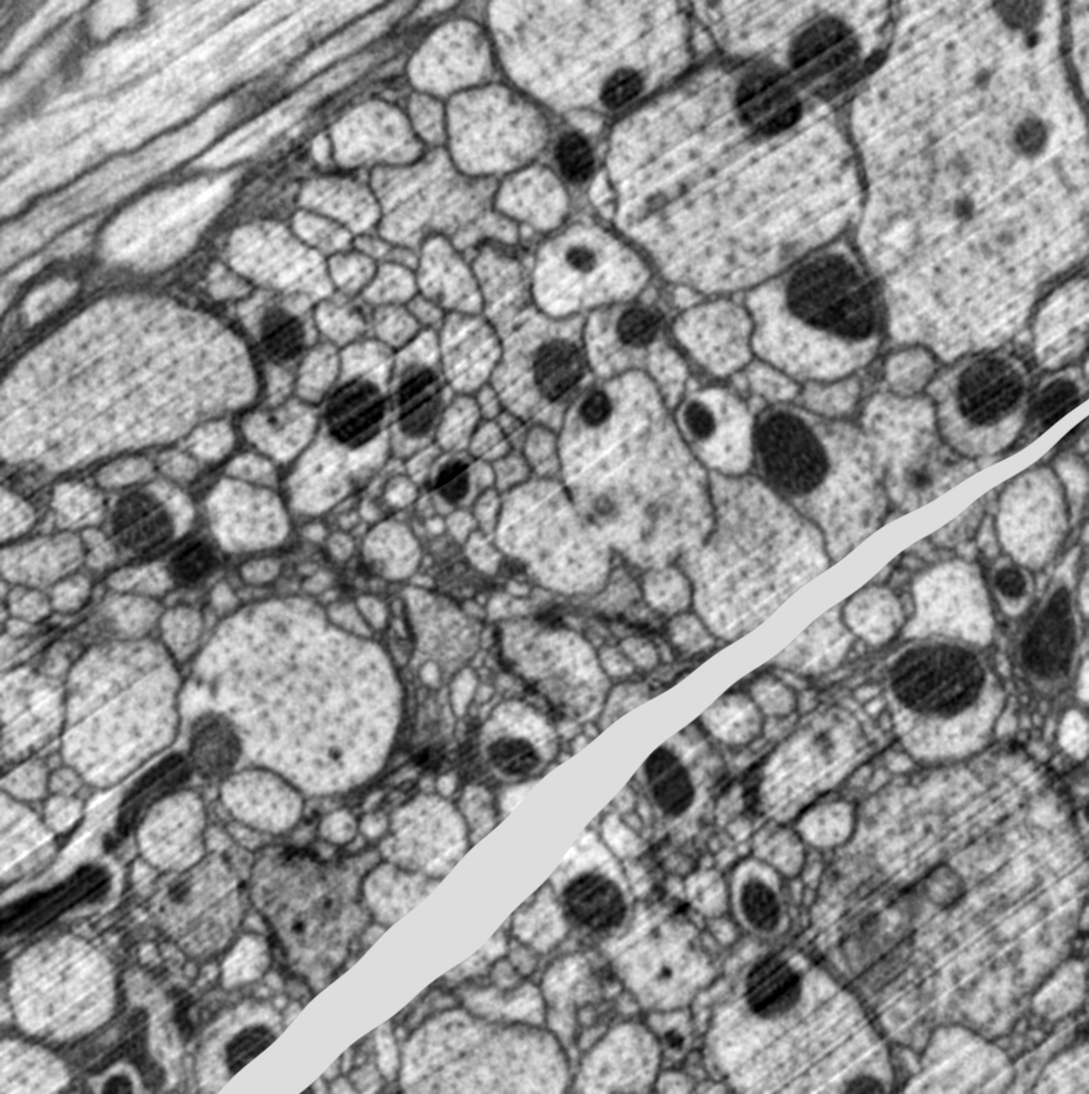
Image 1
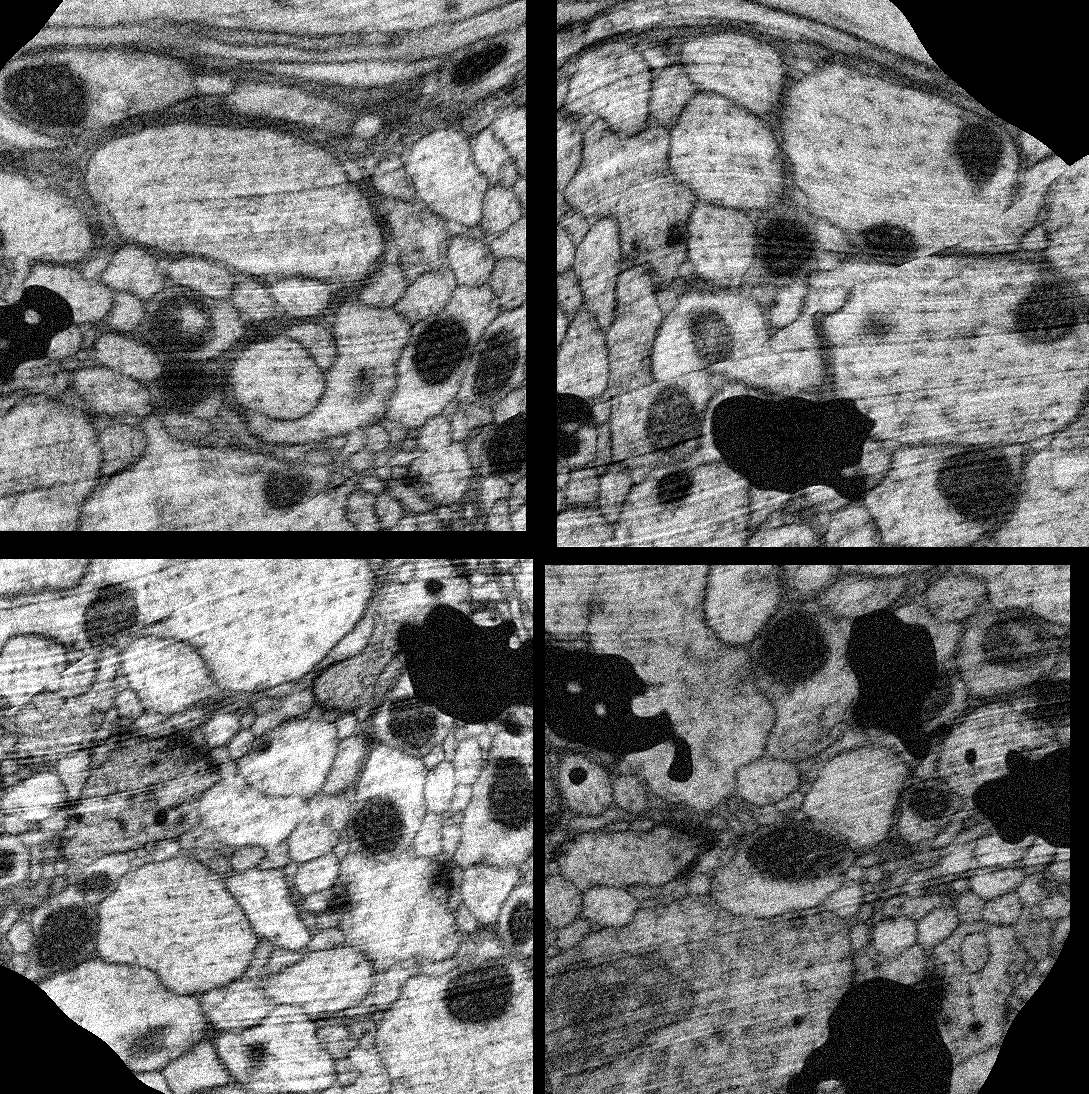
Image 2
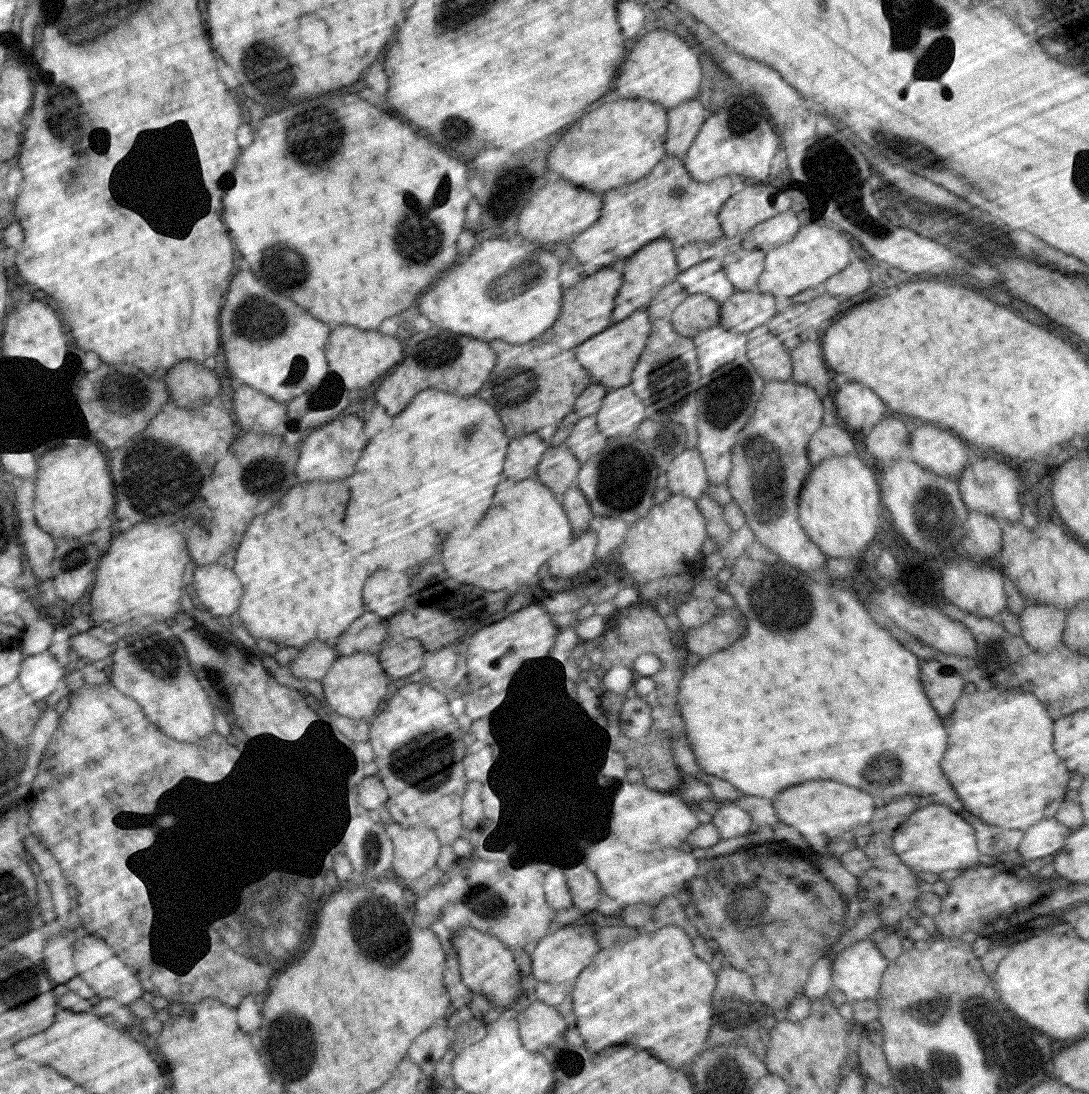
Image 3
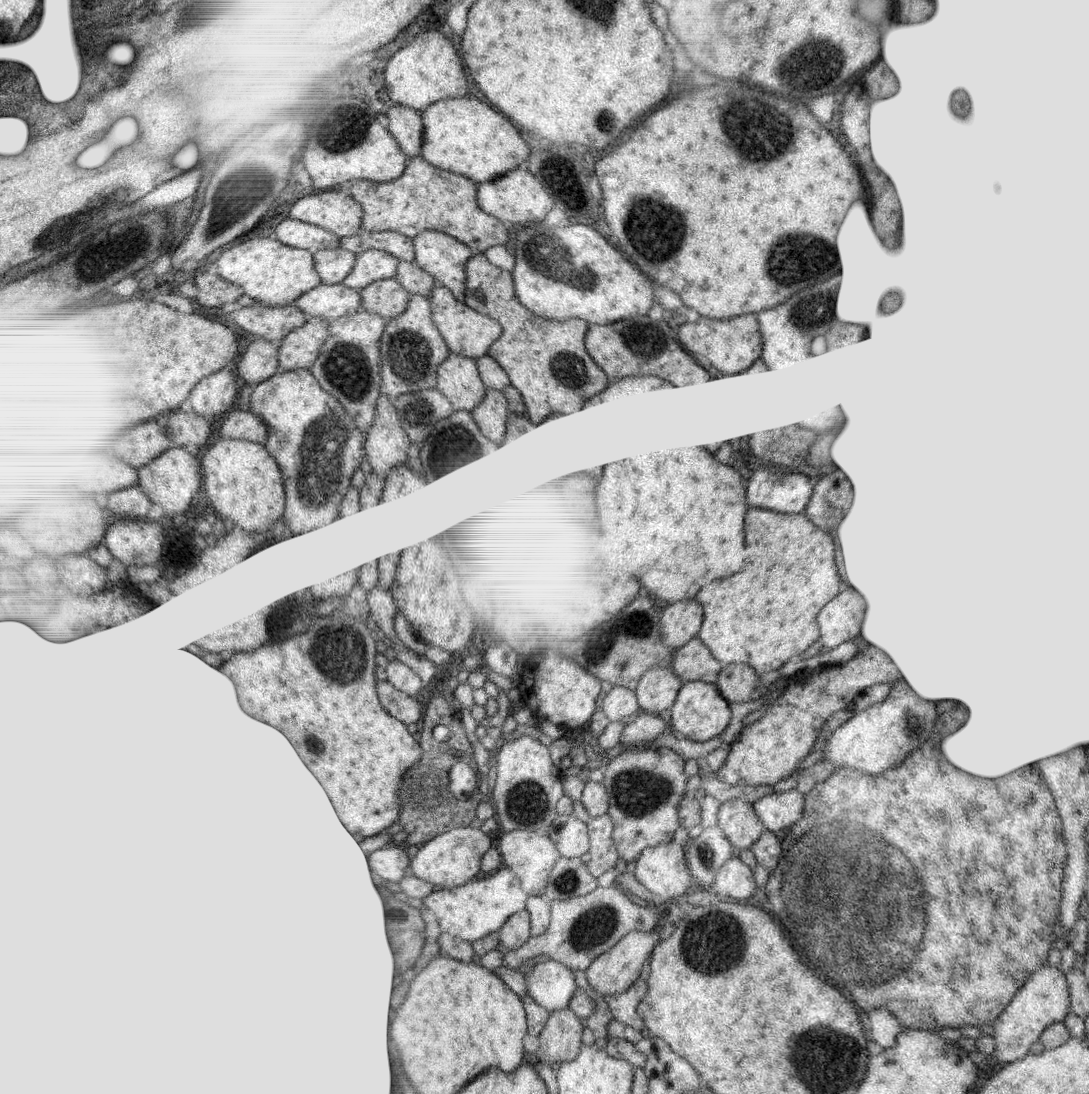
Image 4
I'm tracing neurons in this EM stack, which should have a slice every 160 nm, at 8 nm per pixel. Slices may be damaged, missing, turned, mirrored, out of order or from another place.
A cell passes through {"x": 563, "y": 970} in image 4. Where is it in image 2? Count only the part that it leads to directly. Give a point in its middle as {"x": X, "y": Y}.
{"x": 262, "y": 893}

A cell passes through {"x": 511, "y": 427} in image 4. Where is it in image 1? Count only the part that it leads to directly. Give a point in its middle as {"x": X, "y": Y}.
{"x": 513, "y": 469}

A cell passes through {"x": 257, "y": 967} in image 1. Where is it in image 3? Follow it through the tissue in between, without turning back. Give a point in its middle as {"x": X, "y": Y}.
{"x": 860, "y": 967}

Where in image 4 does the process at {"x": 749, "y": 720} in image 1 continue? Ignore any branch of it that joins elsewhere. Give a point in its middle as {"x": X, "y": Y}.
{"x": 697, "y": 712}

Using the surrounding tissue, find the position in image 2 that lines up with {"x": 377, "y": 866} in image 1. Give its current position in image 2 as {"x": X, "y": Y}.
{"x": 224, "y": 779}

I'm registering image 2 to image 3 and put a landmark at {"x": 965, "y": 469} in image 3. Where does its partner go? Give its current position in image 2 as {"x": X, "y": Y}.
{"x": 175, "y": 275}

